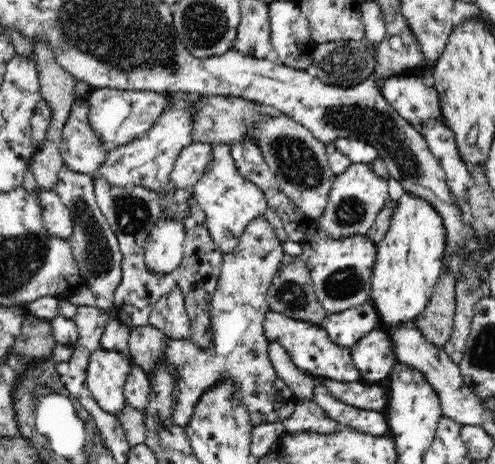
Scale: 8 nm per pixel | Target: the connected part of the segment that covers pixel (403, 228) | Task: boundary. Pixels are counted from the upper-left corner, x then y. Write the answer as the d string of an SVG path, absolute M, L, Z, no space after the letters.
M406 191L395 204L388 233L384 240L377 244L377 258L370 280L372 286L370 301L380 315L381 328L384 330L392 325L416 321L419 314L428 306L435 290L435 284L439 276L444 273L443 259L447 244L444 224L440 213L428 201Z

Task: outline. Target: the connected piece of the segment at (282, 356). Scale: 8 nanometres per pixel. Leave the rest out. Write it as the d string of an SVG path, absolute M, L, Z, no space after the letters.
M276 341L269 343L269 357L277 376L292 389L299 400L312 399L312 392L320 381L318 378L313 378L297 368L290 358L290 353Z

